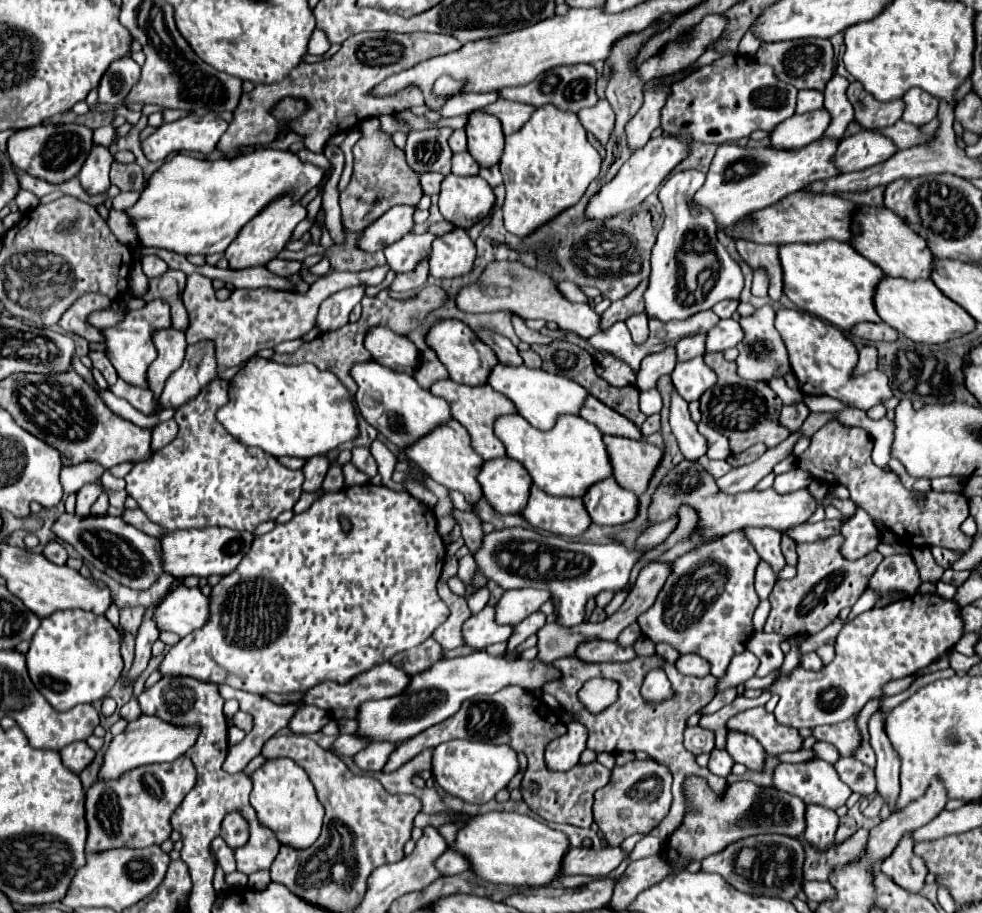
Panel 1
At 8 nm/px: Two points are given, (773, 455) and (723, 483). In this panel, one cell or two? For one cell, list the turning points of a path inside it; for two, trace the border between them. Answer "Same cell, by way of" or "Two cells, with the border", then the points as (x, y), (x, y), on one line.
Same cell, by way of (748, 470)

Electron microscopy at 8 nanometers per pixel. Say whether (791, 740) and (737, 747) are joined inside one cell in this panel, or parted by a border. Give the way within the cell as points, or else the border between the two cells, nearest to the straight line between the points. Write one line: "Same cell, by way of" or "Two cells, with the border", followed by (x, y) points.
Two cells, with the border (728, 731), (734, 731), (735, 733), (742, 733), (748, 736), (753, 736), (763, 746), (763, 749), (766, 751), (767, 756)

